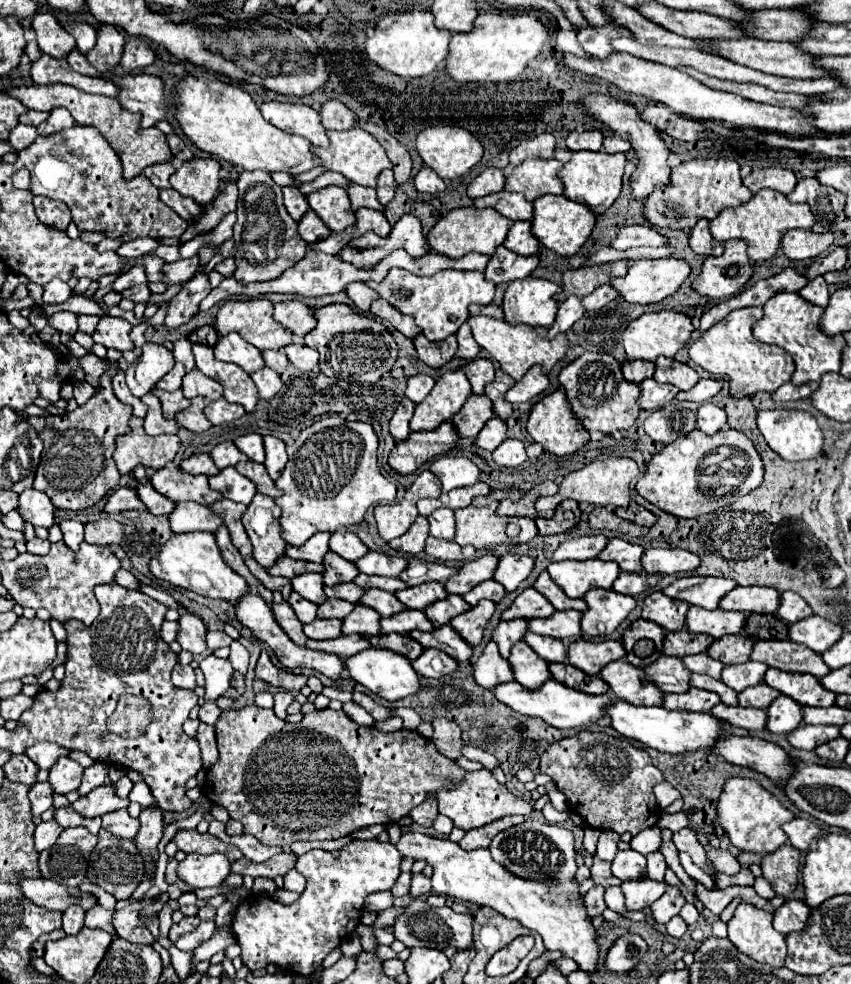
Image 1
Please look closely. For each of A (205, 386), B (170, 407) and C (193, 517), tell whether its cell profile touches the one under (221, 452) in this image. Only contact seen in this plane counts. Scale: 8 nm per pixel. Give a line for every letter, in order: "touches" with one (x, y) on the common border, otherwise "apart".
A: apart
B: apart
C: apart

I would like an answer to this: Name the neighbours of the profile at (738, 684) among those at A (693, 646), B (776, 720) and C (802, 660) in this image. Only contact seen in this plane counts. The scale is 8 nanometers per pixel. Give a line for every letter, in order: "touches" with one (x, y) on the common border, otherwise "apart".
A: apart
B: apart
C: touches (761, 662)

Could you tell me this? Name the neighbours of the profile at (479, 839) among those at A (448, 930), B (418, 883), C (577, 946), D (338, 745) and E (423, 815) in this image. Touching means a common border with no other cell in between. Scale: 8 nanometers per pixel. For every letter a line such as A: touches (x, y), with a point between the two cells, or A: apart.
A: apart
B: apart
C: touches (470, 850)
D: touches (496, 820)
E: apart

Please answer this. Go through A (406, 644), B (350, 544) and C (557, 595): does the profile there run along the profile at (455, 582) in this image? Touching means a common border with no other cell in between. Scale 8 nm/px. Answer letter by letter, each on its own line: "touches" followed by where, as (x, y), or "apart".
A: apart
B: apart
C: apart

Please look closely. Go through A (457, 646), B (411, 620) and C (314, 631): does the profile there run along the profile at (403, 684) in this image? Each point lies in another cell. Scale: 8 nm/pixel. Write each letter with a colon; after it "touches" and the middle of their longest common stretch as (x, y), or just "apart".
A: apart
B: apart
C: apart

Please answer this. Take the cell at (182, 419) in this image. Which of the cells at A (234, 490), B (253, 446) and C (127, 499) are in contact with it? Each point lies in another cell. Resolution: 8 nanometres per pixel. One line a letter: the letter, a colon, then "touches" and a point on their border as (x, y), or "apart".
A: apart
B: apart
C: apart

